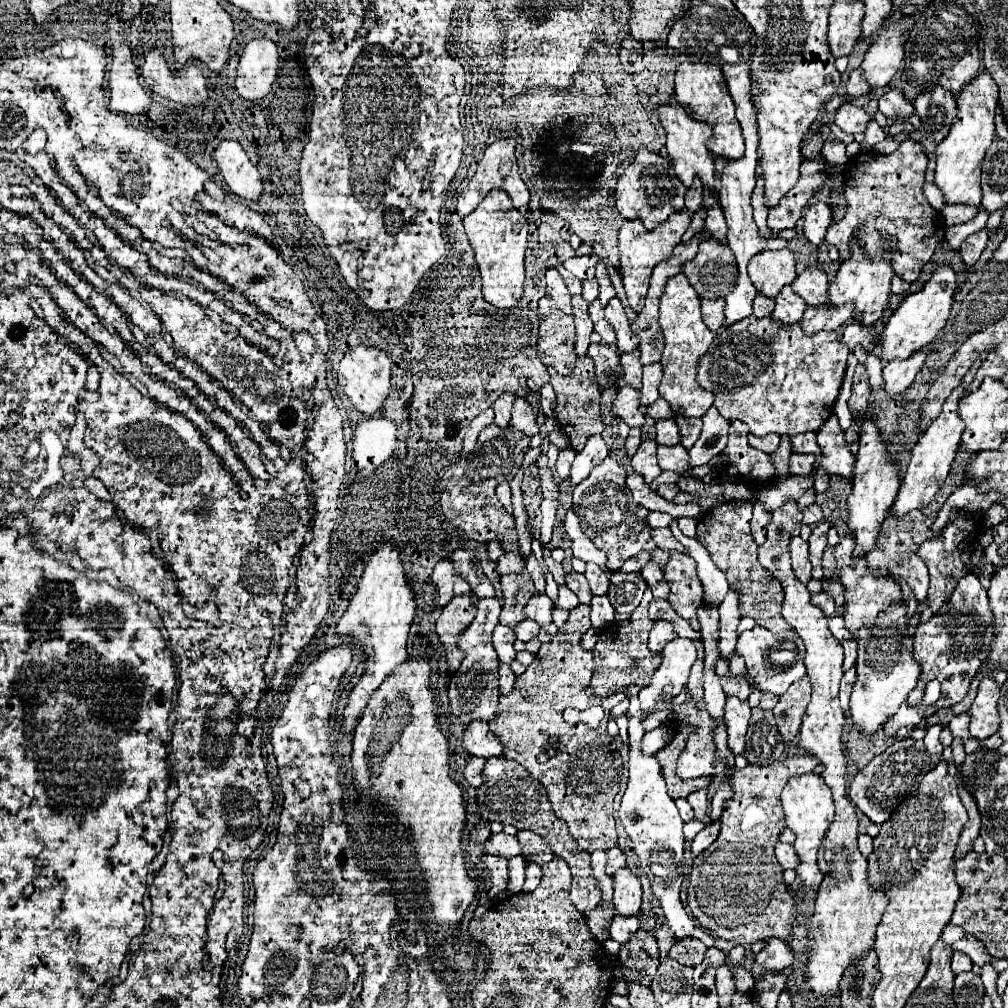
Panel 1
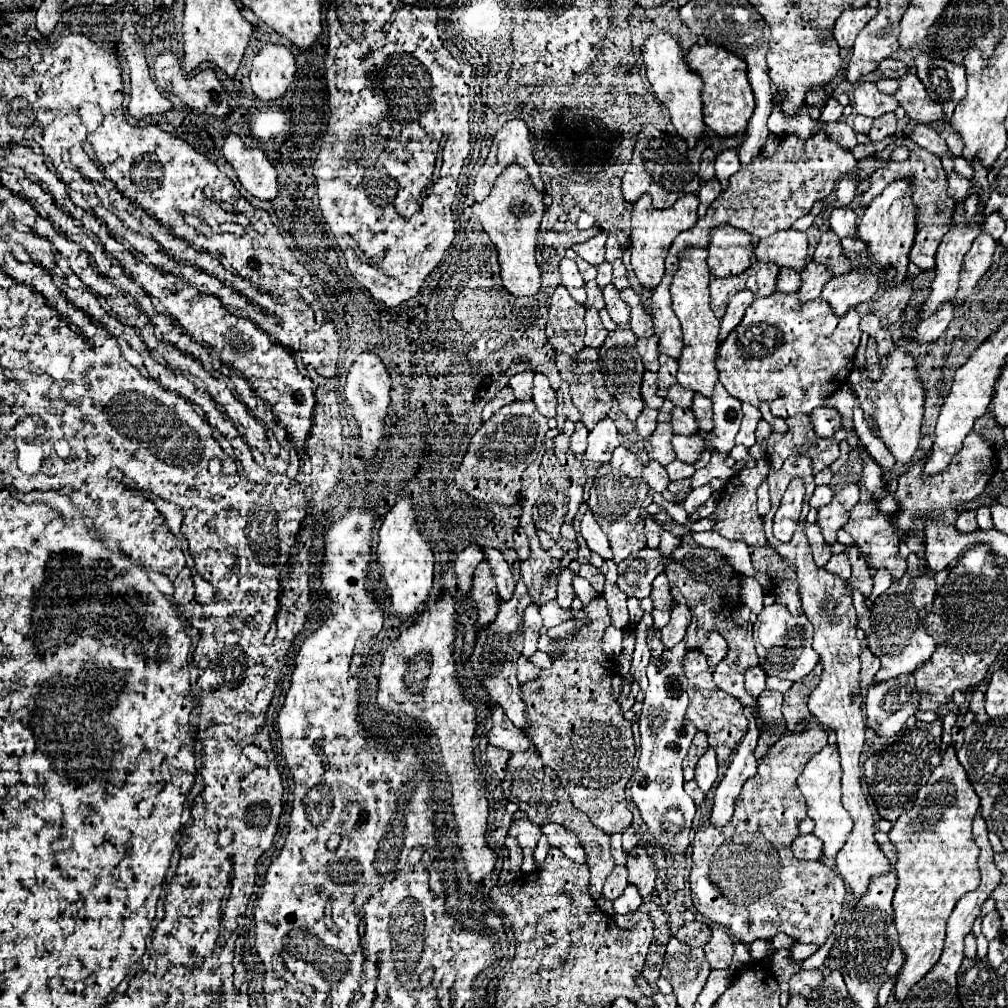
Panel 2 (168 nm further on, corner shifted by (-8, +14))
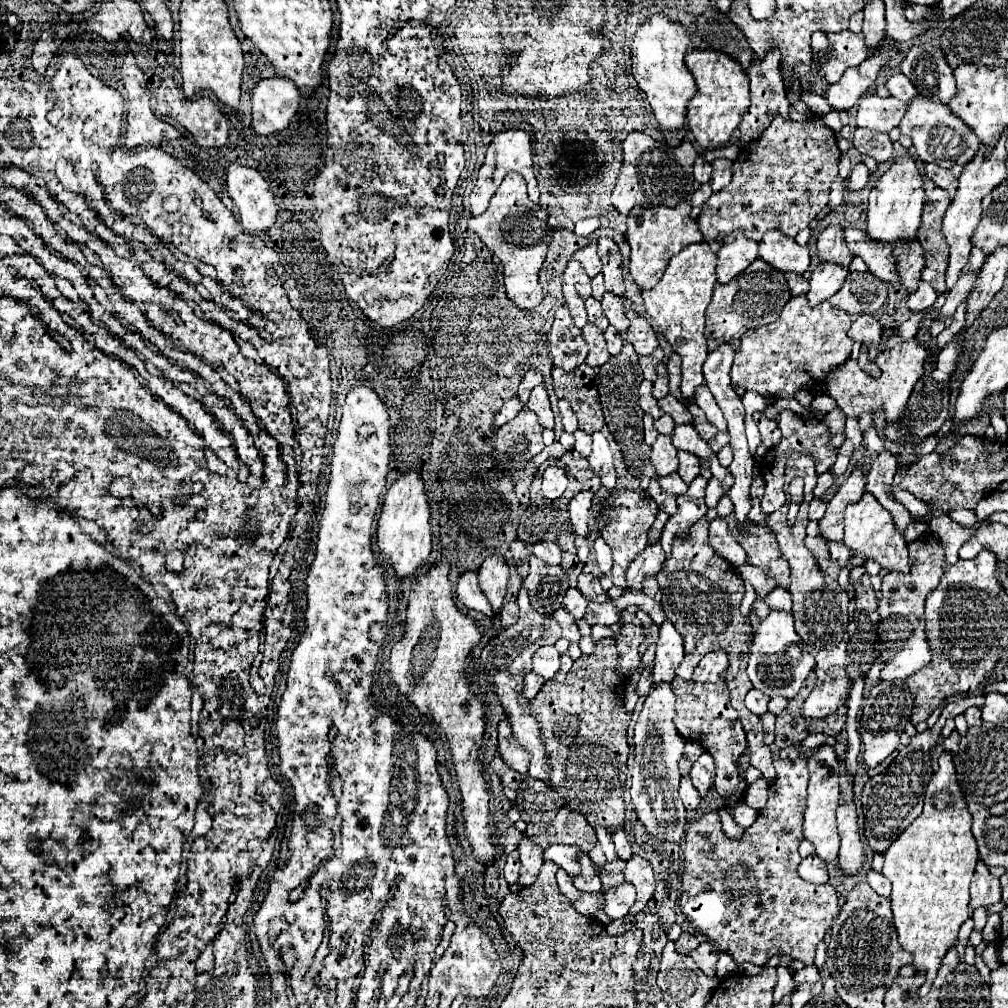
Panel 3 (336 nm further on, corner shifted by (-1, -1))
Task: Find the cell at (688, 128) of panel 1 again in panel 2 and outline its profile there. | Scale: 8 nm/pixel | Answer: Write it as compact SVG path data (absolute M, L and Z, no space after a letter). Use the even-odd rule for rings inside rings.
M658 31L658 33L652 33L650 37L646 37L644 45L642 45L642 59L644 59L648 81L656 93L656 97L660 99L658 93L670 93L670 99L660 99L660 101L664 107L668 107L670 119L672 119L676 131L684 137L684 141L690 147L694 147L704 133L702 101L700 101L702 79L688 67L688 61L686 61L686 55L682 51L678 35Z

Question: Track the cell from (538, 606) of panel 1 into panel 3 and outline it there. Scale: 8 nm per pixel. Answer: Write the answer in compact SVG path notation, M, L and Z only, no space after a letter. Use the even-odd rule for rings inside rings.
M569 588L565 598L563 598L563 610L567 610L573 618L583 618L585 616L585 608L587 608L587 600L583 598L583 594L577 588Z

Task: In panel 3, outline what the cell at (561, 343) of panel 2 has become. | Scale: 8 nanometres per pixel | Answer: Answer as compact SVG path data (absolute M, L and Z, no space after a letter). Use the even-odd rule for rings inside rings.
M565 306L557 308L555 312L551 332L547 334L547 344L553 364L563 370L575 370L587 358L587 344Z

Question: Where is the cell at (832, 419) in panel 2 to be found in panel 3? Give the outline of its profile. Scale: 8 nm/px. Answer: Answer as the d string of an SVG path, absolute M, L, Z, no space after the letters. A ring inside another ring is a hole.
M837 408L837 410L829 412L829 414L823 418L823 424L829 428L829 444L831 444L833 448L839 448L839 446L845 442L845 436L843 436L845 414Z

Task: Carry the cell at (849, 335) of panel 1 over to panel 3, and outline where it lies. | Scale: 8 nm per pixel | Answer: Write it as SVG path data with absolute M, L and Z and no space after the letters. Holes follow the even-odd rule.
M911 242L911 250L903 250L901 244L893 249L893 255L897 263L897 272L900 275L905 290L917 290L917 284L921 280L921 270L925 266L923 260L923 248L919 242Z

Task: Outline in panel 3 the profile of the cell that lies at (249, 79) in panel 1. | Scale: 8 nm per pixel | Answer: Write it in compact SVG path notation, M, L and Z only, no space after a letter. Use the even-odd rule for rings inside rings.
M273 76L257 82L251 90L253 130L257 134L275 134L289 126L299 108L299 90L285 76Z

